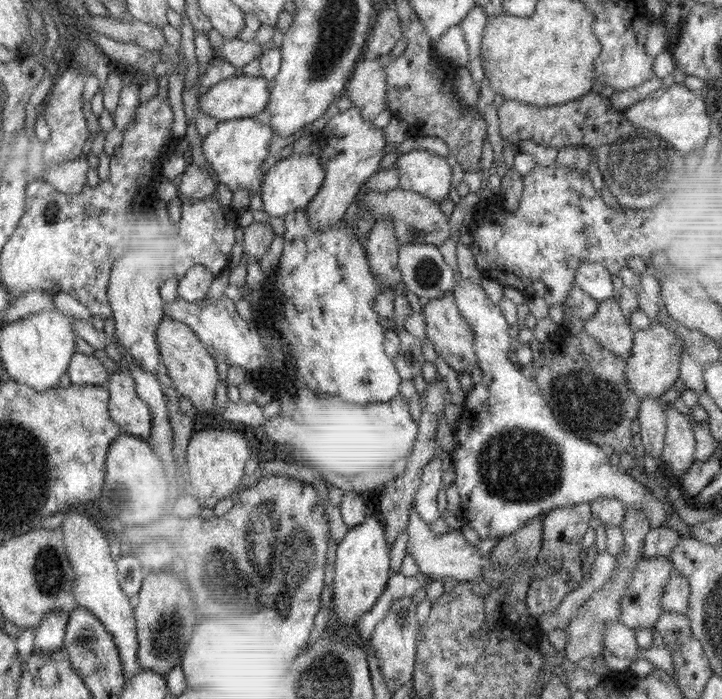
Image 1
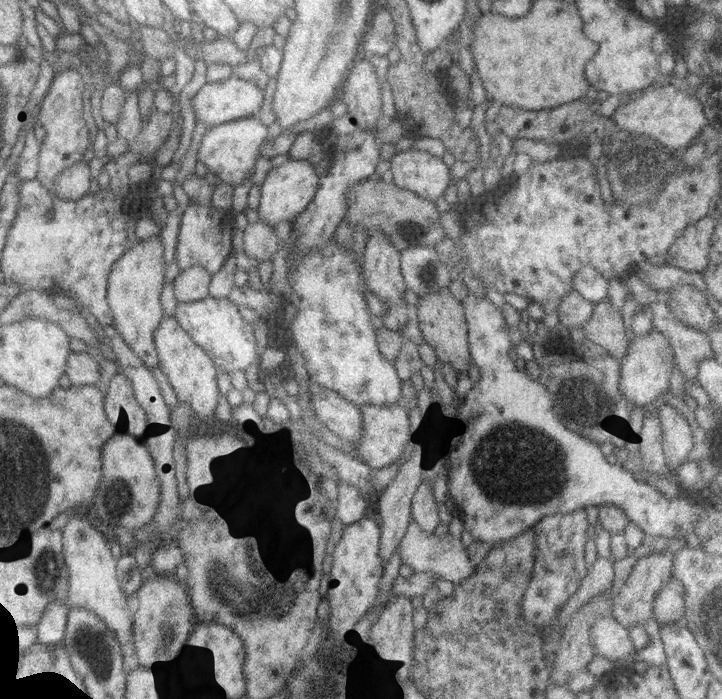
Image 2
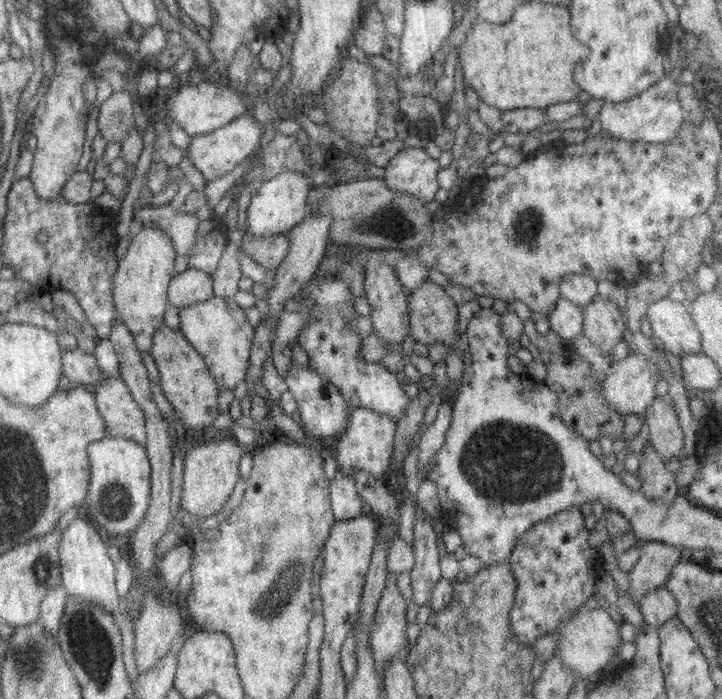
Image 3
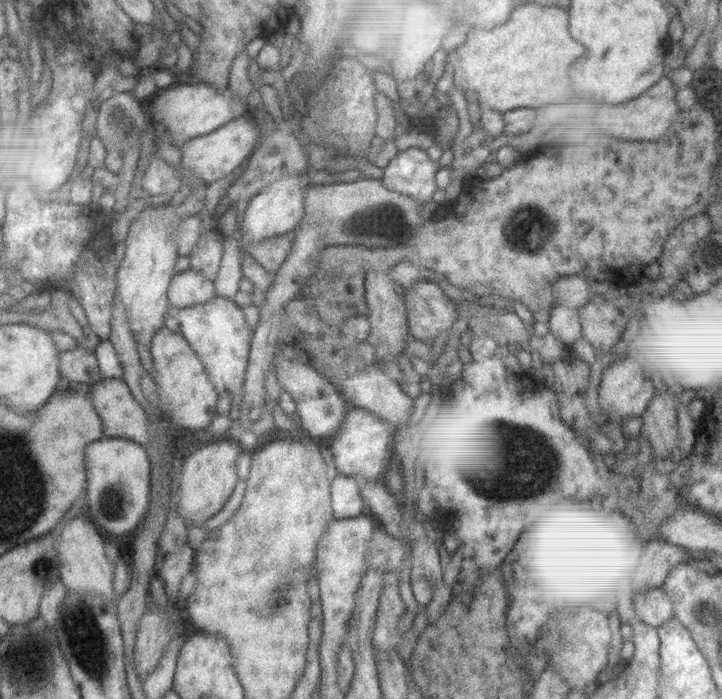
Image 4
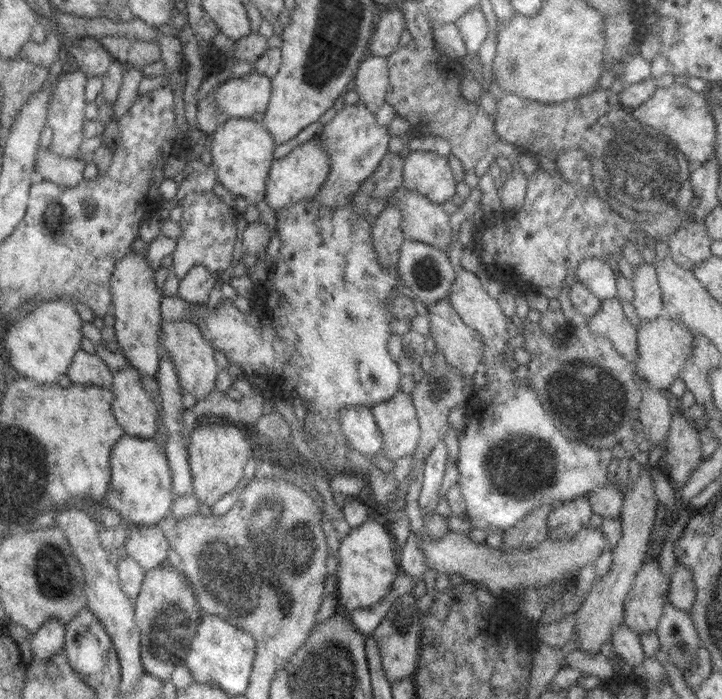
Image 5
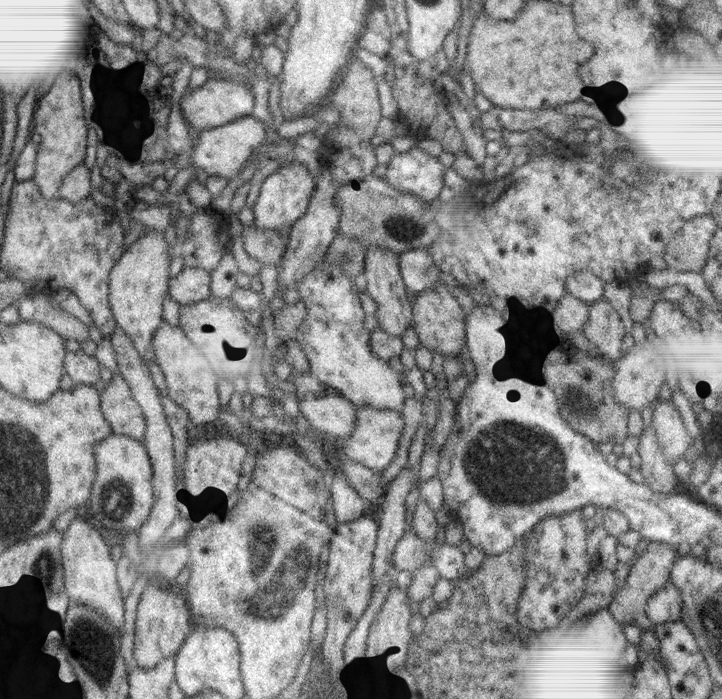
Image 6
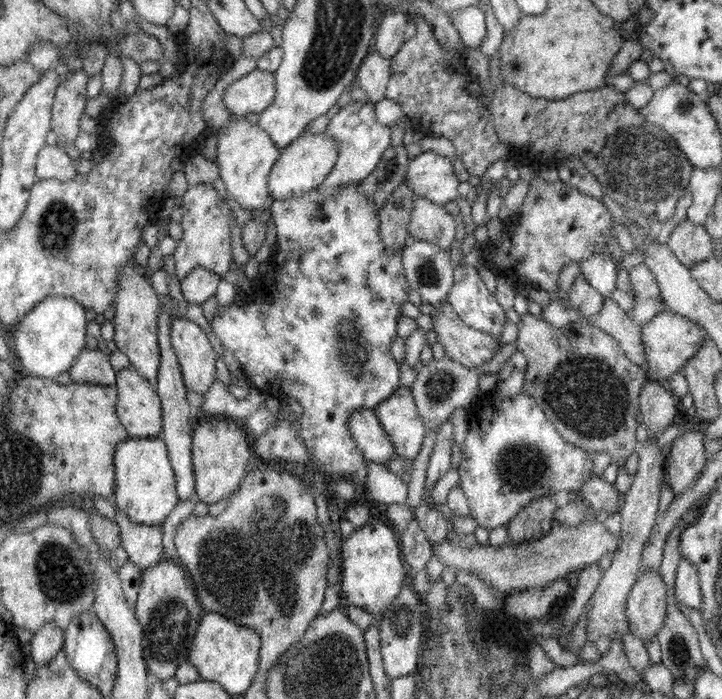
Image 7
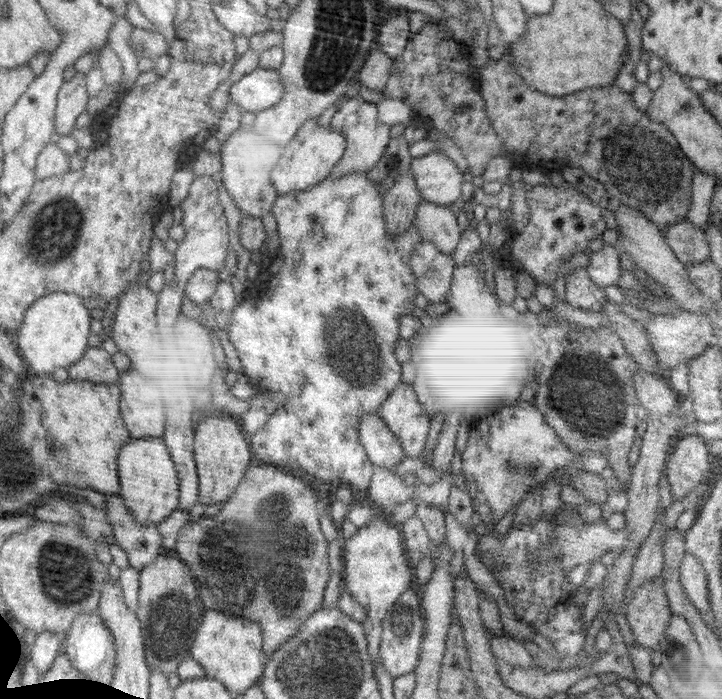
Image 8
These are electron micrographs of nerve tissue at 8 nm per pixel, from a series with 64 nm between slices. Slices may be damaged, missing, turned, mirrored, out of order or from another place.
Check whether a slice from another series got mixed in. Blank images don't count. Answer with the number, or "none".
none

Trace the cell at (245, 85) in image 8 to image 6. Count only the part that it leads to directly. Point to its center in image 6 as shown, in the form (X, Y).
(216, 103)

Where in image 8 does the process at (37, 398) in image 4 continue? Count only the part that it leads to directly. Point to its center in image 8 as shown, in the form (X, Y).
(55, 332)

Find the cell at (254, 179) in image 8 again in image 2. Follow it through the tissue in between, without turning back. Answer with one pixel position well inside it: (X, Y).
(229, 150)

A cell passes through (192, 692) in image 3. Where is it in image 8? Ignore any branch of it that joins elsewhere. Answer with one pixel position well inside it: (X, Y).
(229, 649)

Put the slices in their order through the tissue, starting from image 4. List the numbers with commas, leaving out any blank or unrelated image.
4, 3, 6, 2, 1, 5, 7, 8

